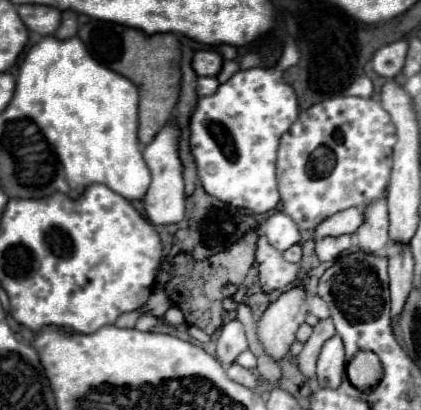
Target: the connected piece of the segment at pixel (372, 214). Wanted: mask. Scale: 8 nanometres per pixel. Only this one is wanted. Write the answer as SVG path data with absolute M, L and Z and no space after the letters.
M386 194L380 200L364 206L362 214L364 222L356 232L358 248L364 254L380 254L382 248L388 244L388 226L390 226Z

